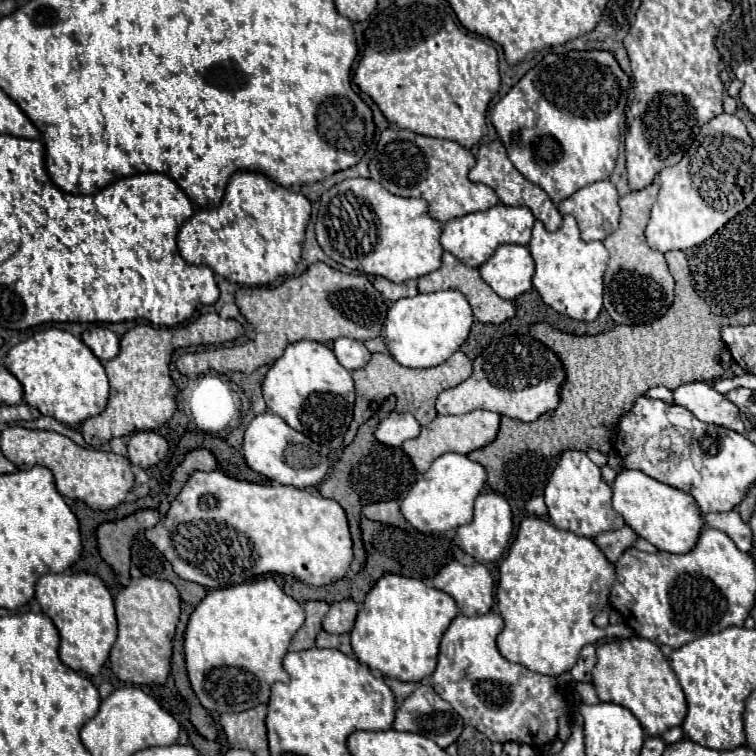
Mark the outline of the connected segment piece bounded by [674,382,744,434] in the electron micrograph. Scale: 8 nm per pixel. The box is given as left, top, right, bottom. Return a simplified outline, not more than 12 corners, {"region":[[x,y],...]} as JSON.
{"region":[[708,382],[674,390],[698,420],[744,434],[740,410]]}

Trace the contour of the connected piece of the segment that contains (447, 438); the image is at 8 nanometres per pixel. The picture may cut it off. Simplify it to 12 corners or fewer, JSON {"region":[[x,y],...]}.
{"region":[[488,410],[436,416],[402,450],[418,472],[468,454],[498,434]]}

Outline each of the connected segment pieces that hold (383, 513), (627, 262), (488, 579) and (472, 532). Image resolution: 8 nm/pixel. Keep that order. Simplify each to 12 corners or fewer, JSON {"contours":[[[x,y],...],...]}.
{"contours":[[[396,500],[368,504],[362,514],[370,520],[404,526]],[[658,182],[622,196],[604,308],[616,324],[666,314],[674,278],[644,228]],[[450,562],[432,586],[450,594],[464,616],[486,614],[492,576],[482,564]],[[494,492],[474,502],[454,544],[478,562],[502,556],[512,510]]]}

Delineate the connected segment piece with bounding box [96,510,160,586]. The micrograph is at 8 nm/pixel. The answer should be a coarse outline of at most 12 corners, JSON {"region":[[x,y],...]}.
{"region":[[138,510],[98,526],[98,550],[124,586],[130,580],[130,542],[136,530],[160,520]]}

